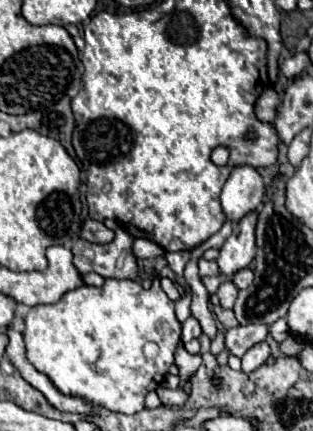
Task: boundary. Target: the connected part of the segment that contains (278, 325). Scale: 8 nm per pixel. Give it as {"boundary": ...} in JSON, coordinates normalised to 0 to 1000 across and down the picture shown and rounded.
{"boundary":[[[904,738],[866,752],[866,780],[872,780],[885,794],[904,794],[904,789],[923,780],[923,756],[917,756],[917,747],[911,747]]]}

